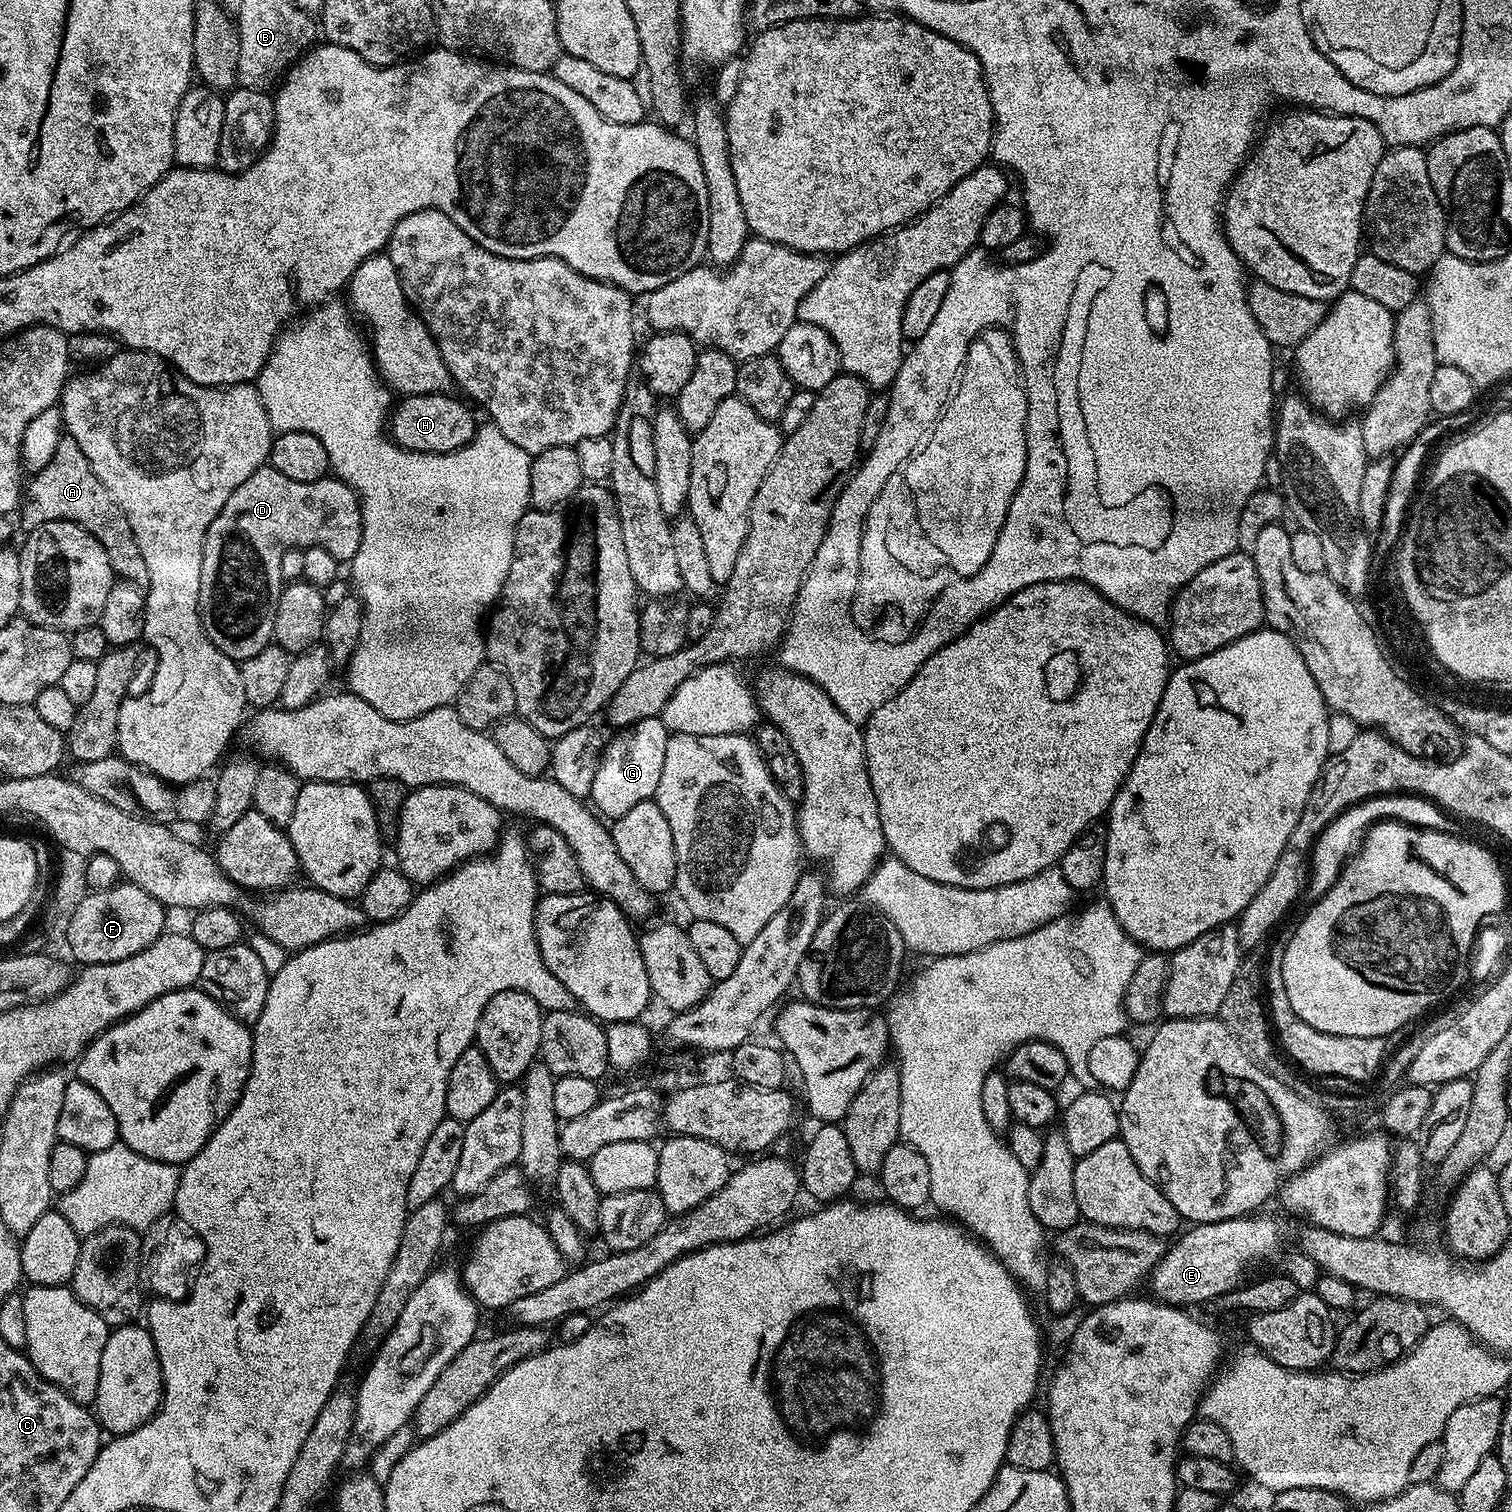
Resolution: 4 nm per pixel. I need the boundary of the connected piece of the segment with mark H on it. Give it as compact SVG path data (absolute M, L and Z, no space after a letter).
M408 394L405 400L395 407L390 416L390 436L401 448L409 448L412 452L453 452L466 446L476 437L478 419L467 408L463 399L455 400L449 394Z

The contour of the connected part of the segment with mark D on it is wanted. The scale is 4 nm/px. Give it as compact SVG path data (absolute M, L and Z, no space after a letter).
M271 466L259 468L230 498L226 506L210 522L202 550L202 578L200 579L200 621L205 634L234 661L254 658L258 650L273 643L274 618L280 597L282 581L280 567L282 554L292 548L301 550L310 546L322 546L330 550L334 558L341 562L350 562L358 554L362 538L362 514L356 491L348 484L335 478L323 478L316 481L294 481L286 478Z

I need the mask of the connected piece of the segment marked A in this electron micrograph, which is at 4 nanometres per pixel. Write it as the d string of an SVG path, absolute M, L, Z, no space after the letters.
M62 438L58 446L54 446L54 458L46 462L44 468L35 473L32 481L27 481L26 491L18 509L20 524L25 533L33 532L48 520L69 520L85 528L91 536L98 538L102 550L106 550L106 558L110 558L113 573L119 579L130 582L134 586L147 589L150 574L146 574L146 558L142 558L142 550L138 550L134 530L130 530L130 522L126 514L116 505L116 500L102 486L98 474L92 472L86 454L70 438Z

